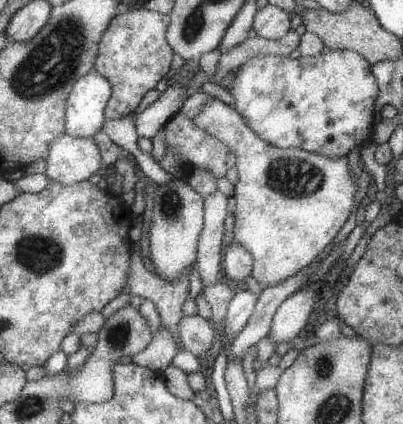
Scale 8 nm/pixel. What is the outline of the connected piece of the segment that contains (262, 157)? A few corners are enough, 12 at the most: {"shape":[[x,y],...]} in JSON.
{"shape":[[234,108],[191,120],[236,154],[233,241],[262,288],[354,207],[344,156],[266,143]]}

